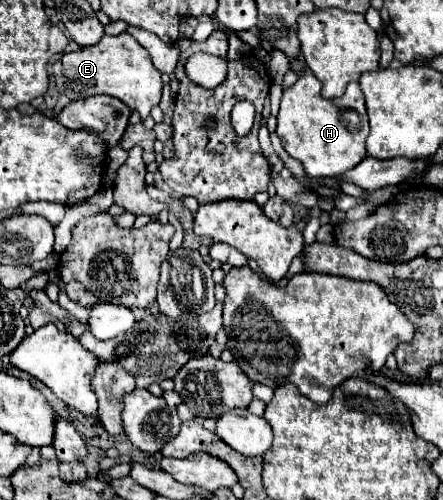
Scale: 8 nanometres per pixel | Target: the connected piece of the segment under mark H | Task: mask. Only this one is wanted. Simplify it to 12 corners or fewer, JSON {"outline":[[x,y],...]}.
{"outline":[[305,73],[283,91],[277,135],[309,177],[363,161],[357,81],[321,97]]}

